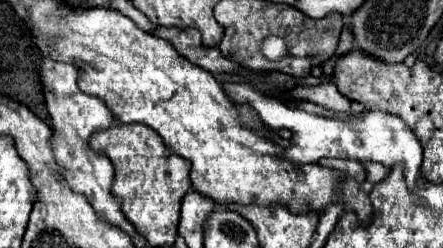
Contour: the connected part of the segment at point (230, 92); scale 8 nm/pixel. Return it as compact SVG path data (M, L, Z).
M225 82L222 84L223 89L231 99L237 103L250 104L262 118L262 122L272 130L280 130L280 128L288 128L292 130L292 144L290 148L284 152L284 158L296 162L296 164L312 164L318 162L320 158L354 158L354 160L370 160L370 162L380 162L384 166L394 166L398 162L404 164L404 178L410 190L416 188L416 180L418 180L418 172L420 172L420 164L422 164L422 146L420 140L408 132L408 128L404 128L404 122L398 116L392 114L384 114L378 110L366 110L364 116L360 118L346 118L342 120L332 120L332 118L320 118L316 114L304 112L298 108L290 108L282 101L273 96L266 96L261 94L256 88L238 83Z

